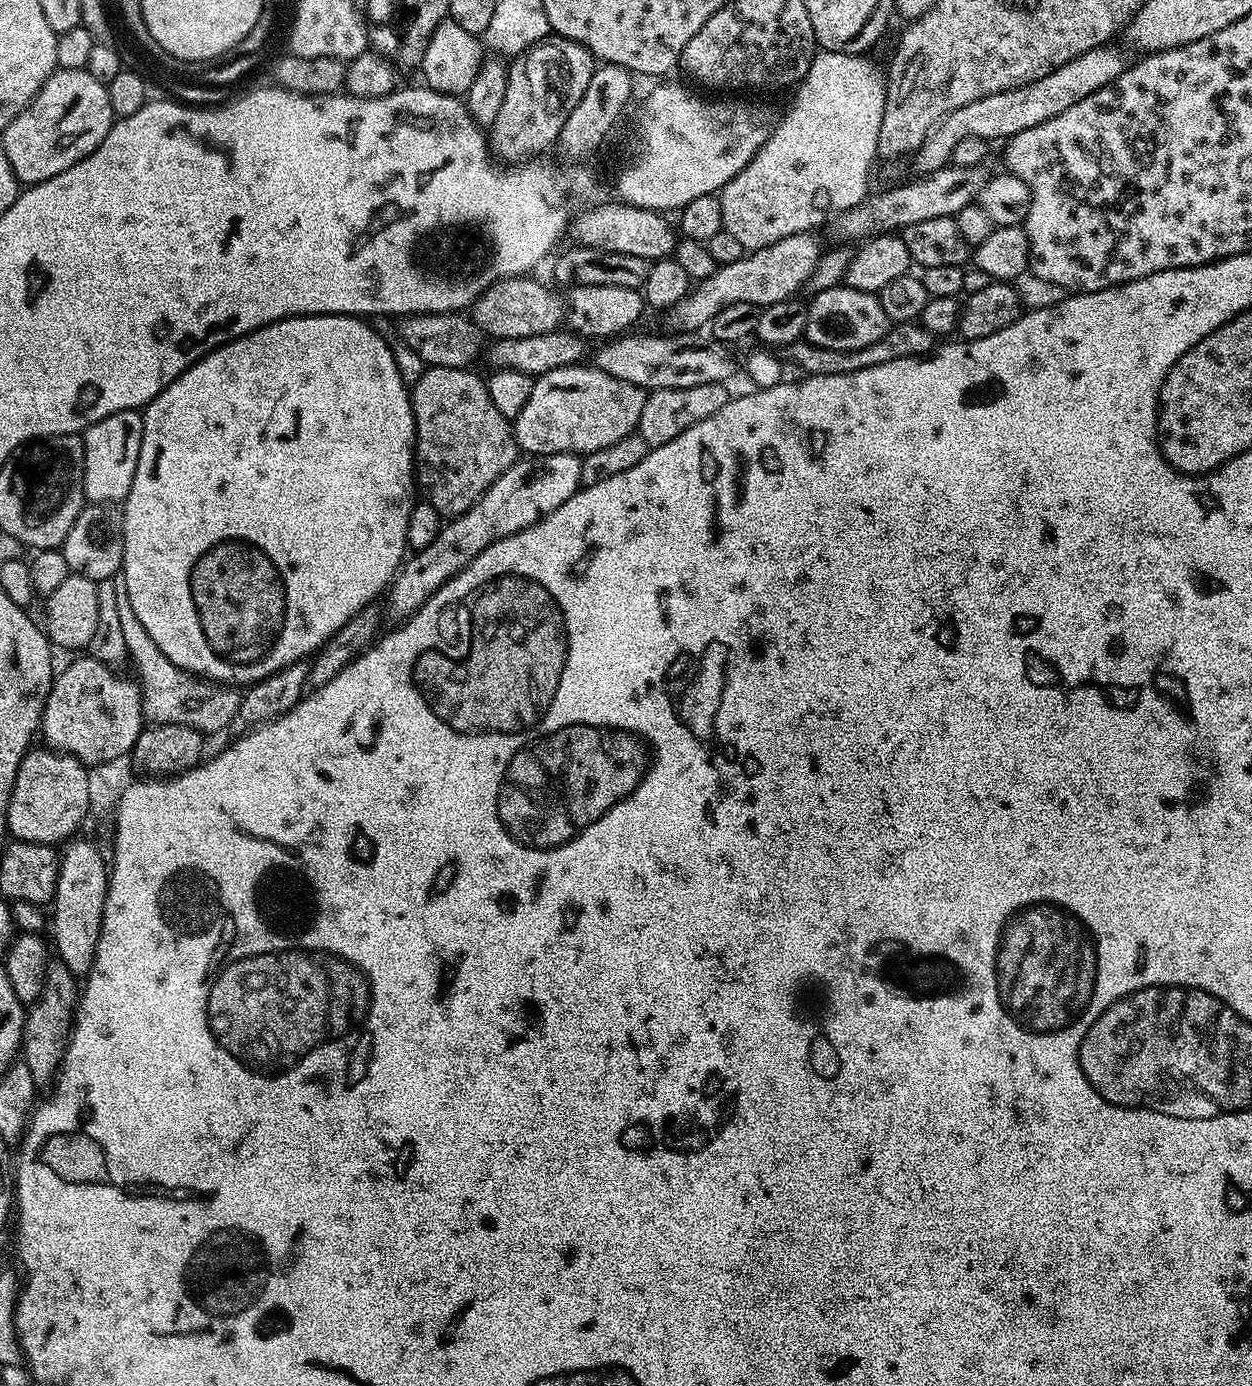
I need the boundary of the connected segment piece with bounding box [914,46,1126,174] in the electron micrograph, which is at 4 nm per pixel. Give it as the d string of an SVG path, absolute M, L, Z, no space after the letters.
M1112 47L1091 48L1089 52L1083 52L1078 58L1046 74L1046 78L1038 78L1038 82L1030 82L1021 88L1002 90L998 94L978 98L978 102L958 106L958 110L944 117L933 128L919 150L914 153L917 173L931 174L939 168L949 167L958 142L962 142L965 138L982 138L989 142L1007 141L1009 136L1018 134L1022 130L1030 130L1030 126L1038 126L1062 114L1062 110L1070 110L1074 102L1082 102L1082 98L1102 90L1107 84L1117 80L1126 67L1123 54Z

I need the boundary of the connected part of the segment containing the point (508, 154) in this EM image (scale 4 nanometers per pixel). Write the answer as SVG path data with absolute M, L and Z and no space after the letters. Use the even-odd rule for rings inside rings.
M552 34L520 53L507 67L506 96L490 127L490 151L497 161L514 165L547 153L544 151L559 141L570 110L590 86L594 57L578 42Z

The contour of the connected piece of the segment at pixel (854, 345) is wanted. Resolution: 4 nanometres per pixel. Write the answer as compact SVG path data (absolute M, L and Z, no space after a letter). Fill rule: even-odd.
M841 286L822 290L811 298L813 300L807 301L808 314L803 339L808 340L814 346L822 346L826 350L862 350L862 346L870 346L872 342L878 342L878 338L882 338L888 332L890 321L886 310L882 310L879 299L871 292Z

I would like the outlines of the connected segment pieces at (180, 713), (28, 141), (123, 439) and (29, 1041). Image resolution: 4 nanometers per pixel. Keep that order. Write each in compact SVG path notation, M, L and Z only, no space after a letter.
M120 582L116 585L119 622L125 638L127 659L138 668L140 697L144 700L144 719L157 724L181 724L194 730L211 734L227 729L238 714L238 706L242 699L235 687L227 684L209 682L192 672L182 670L154 646L154 638L146 634L146 626L138 622L138 614L130 606L130 598L126 594L126 586Z
M61 68L52 73L30 106L2 130L2 146L16 179L21 185L31 186L70 170L70 166L89 156L106 138L113 123L107 84L98 82L85 69Z
M139 411L110 414L102 422L84 429L84 499L94 504L119 505L130 494L134 470L138 470L138 450L142 450L144 417Z
M49 959L42 994L27 1009L24 1017L22 1061L30 1068L37 1086L51 1085L60 1071L72 1033L77 1003L78 978L60 959Z

